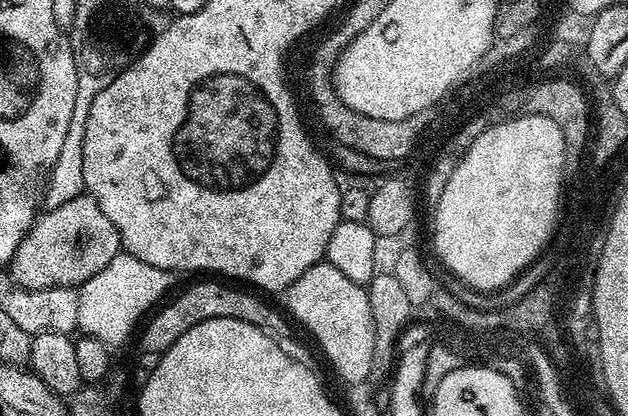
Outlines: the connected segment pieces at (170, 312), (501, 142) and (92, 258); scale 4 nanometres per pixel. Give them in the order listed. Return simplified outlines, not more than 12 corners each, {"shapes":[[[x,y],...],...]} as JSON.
{"shapes":[[[197,280],[151,313],[141,349],[162,354],[210,318],[250,322],[276,338],[284,321],[255,291]],[[545,116],[476,140],[440,200],[451,275],[505,288],[552,236]],[[83,194],[37,215],[18,288],[79,289],[122,251]]]}

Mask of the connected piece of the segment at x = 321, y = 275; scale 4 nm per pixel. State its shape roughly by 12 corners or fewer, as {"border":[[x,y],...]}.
{"border":[[310,266],[287,296],[350,386],[374,360],[367,287]]}

